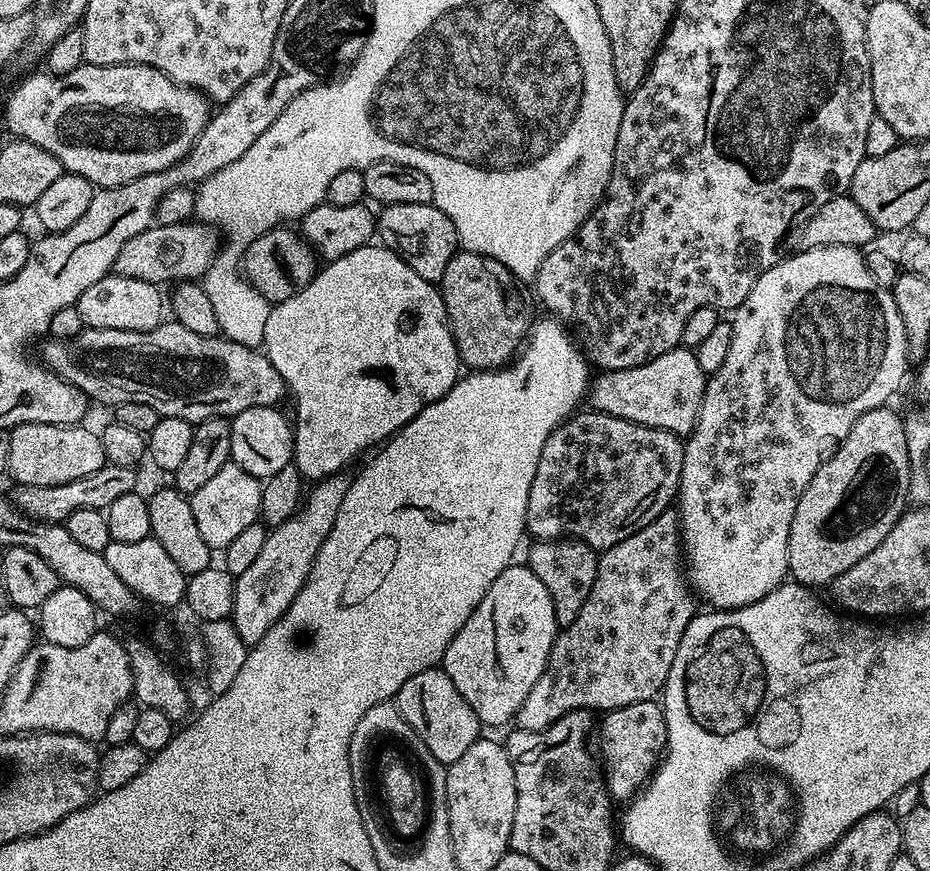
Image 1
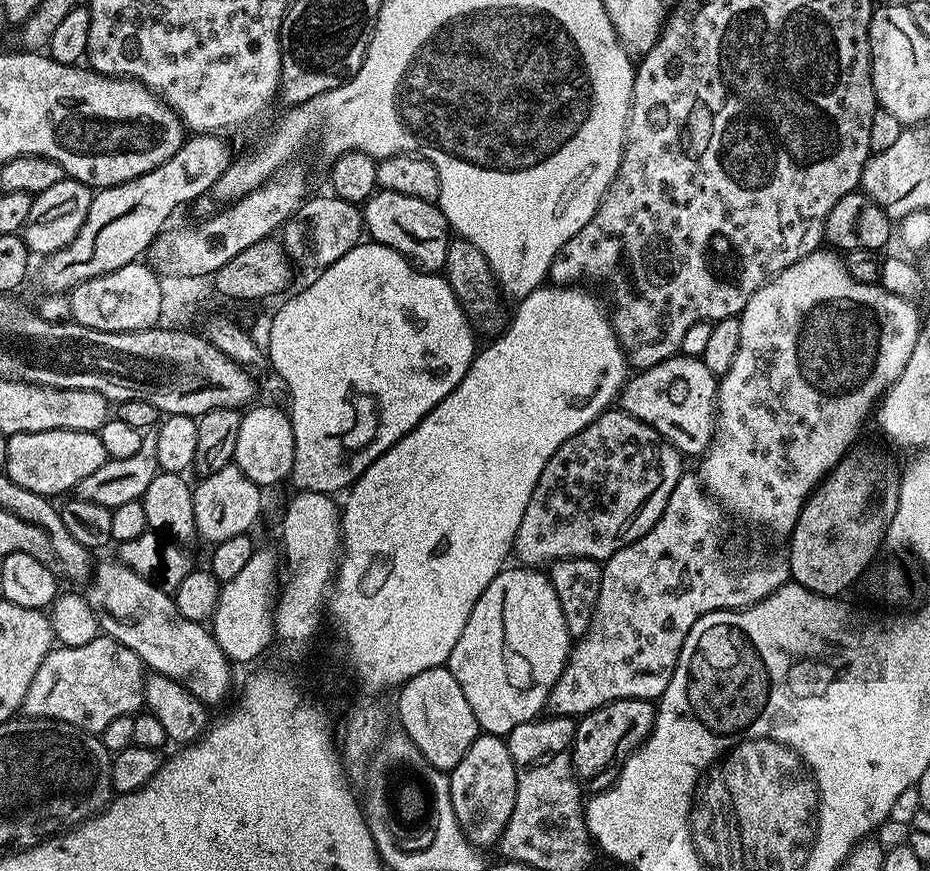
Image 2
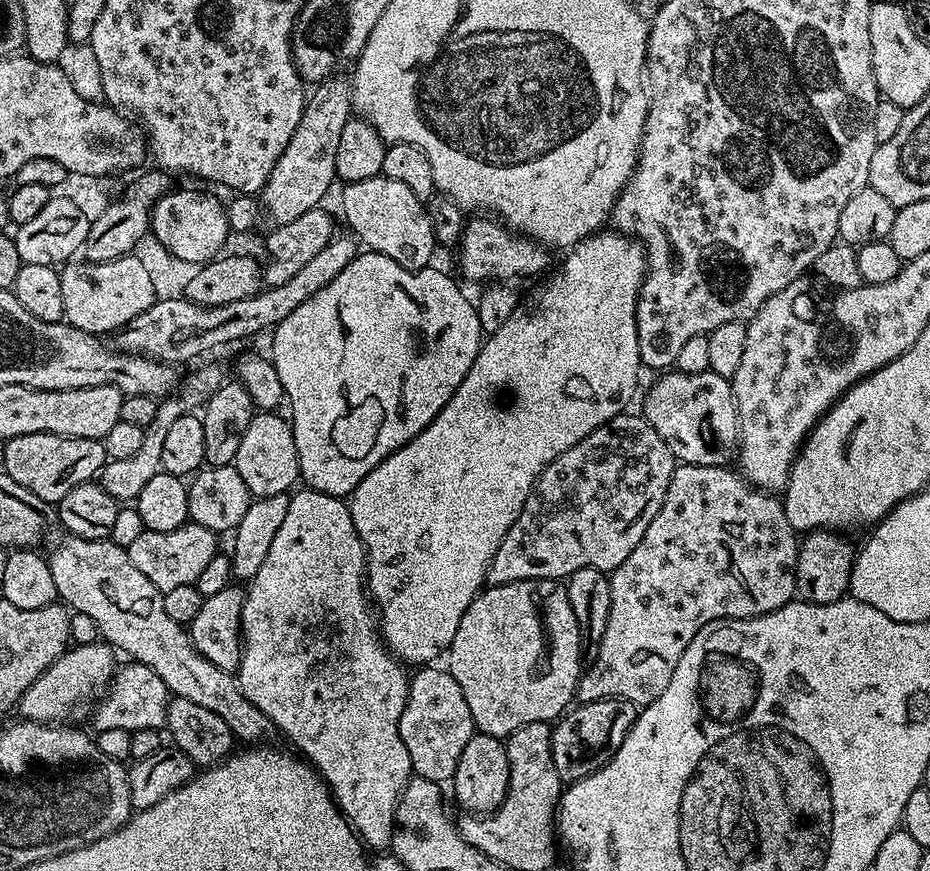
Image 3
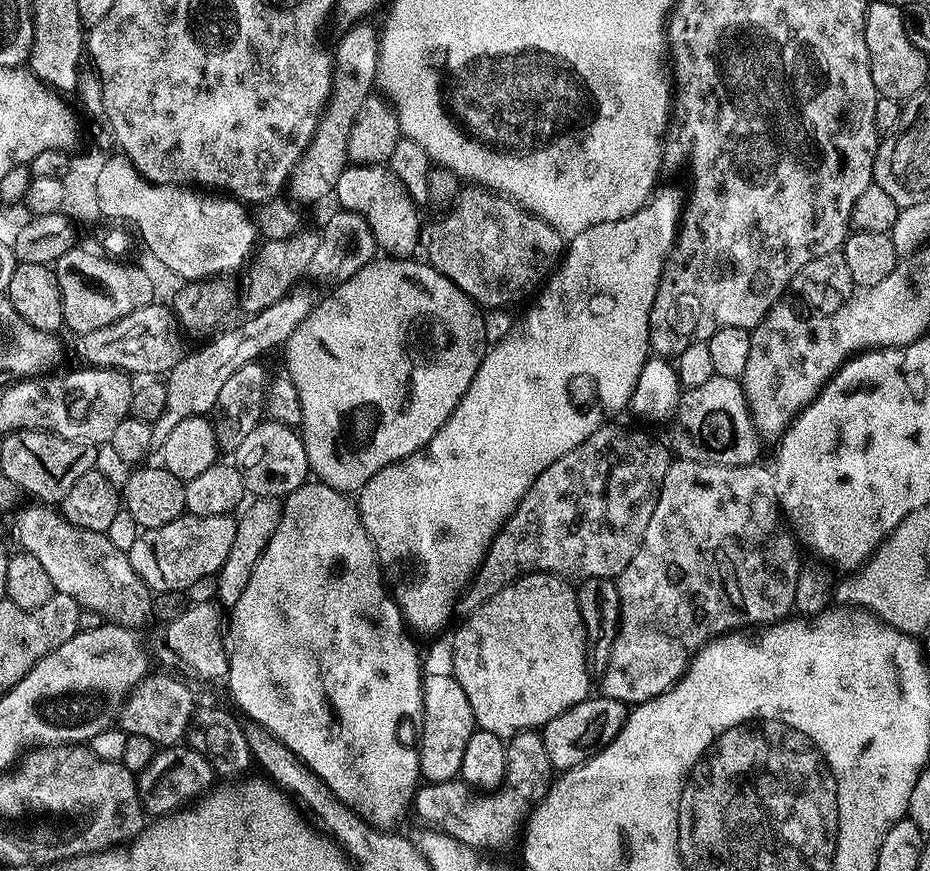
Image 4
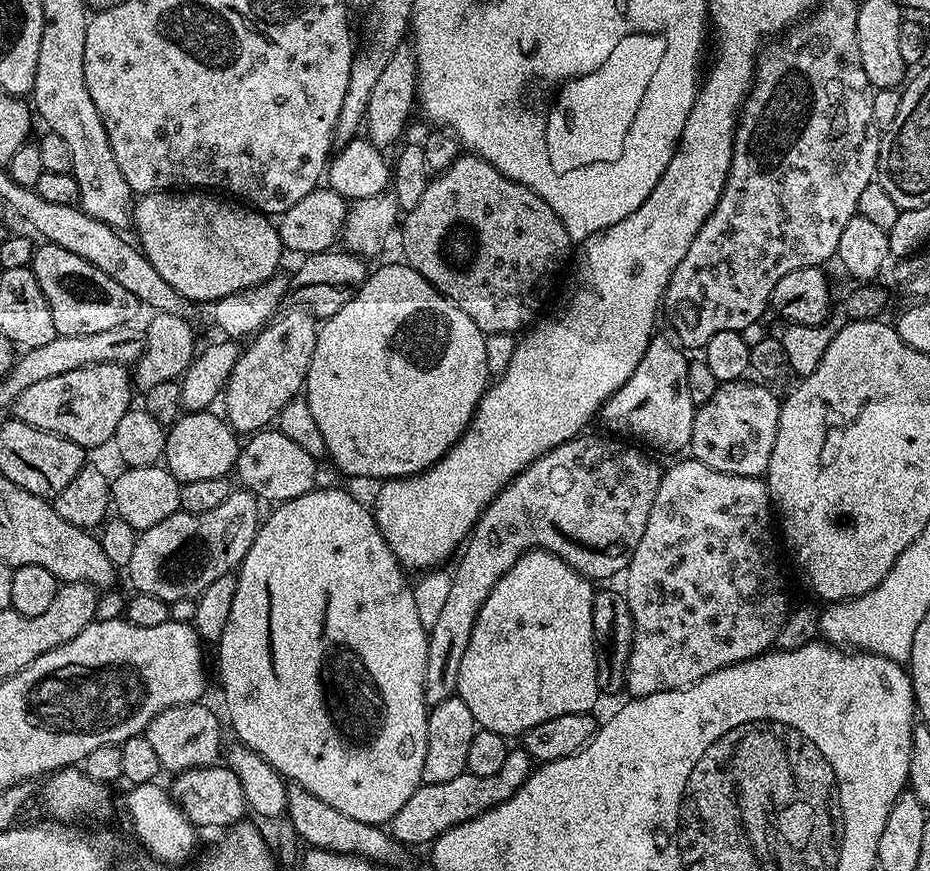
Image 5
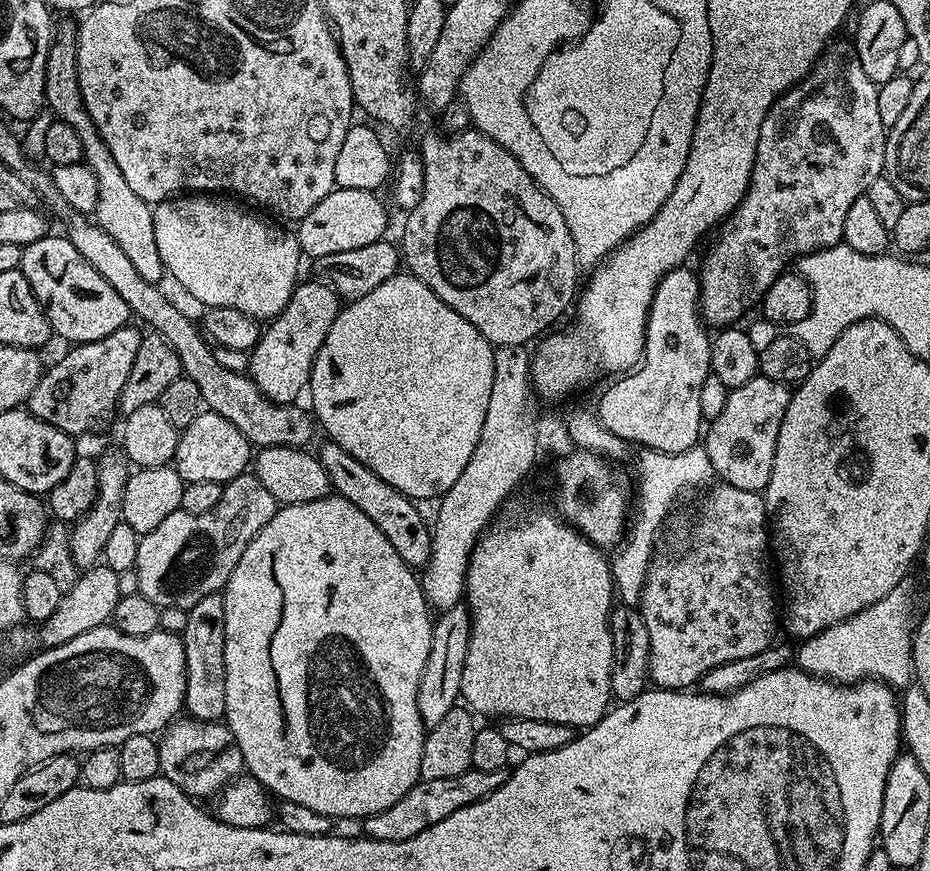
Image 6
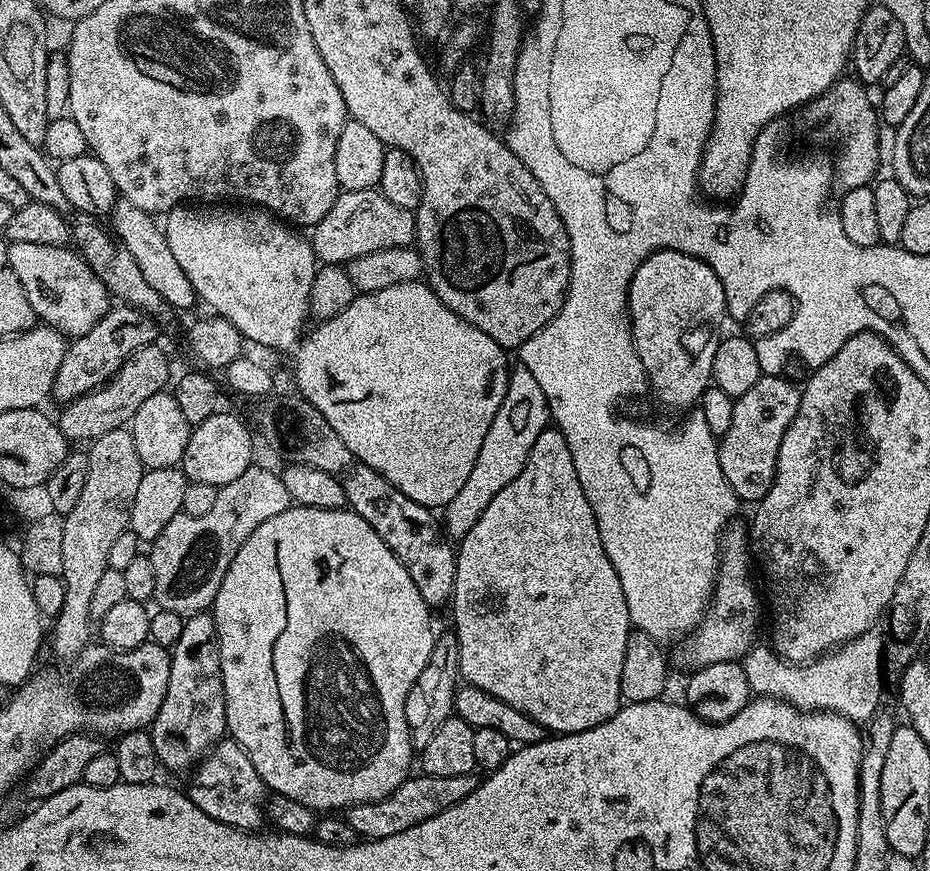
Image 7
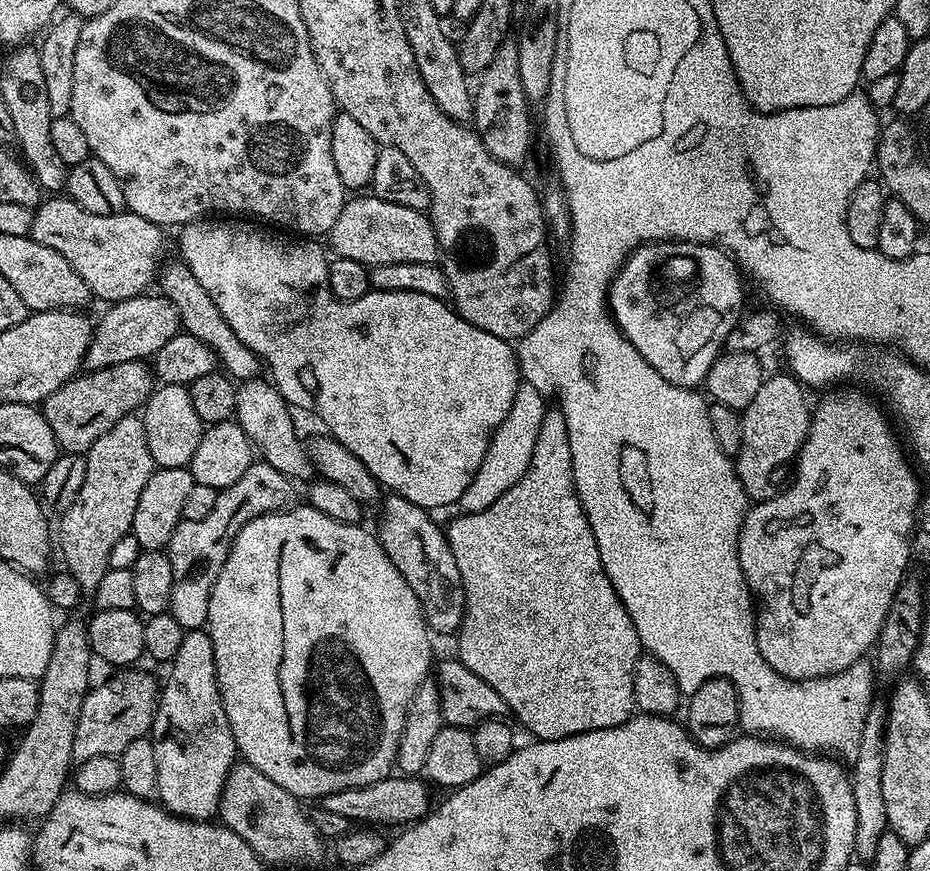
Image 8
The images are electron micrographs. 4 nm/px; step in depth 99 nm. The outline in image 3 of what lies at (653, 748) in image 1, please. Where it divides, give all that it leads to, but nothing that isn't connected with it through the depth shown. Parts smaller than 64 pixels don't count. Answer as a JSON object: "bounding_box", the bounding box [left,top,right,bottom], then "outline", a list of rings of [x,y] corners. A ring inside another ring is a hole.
{"bounding_box":[552,698,637,781],"outline":[[[613,698],[595,700],[589,704],[577,703],[559,717],[552,728],[552,757],[554,770],[558,770],[561,781],[581,780],[598,771],[620,749],[637,715],[637,705],[631,704],[629,700]]]}

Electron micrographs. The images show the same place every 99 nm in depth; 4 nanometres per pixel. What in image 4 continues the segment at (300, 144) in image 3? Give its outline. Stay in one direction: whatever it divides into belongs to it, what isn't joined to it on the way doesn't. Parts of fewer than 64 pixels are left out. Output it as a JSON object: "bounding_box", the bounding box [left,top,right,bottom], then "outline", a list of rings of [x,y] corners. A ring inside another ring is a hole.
{"bounding_box":[290,22,381,200],"outline":[[[356,22],[334,47],[334,73],[332,75],[332,93],[328,95],[328,104],[320,115],[320,121],[290,181],[291,199],[320,200],[323,196],[333,195],[342,170],[348,167],[348,147],[350,146],[350,129],[358,110],[368,96],[373,95],[373,86],[378,80],[378,58],[380,57],[381,33],[368,22]]]}

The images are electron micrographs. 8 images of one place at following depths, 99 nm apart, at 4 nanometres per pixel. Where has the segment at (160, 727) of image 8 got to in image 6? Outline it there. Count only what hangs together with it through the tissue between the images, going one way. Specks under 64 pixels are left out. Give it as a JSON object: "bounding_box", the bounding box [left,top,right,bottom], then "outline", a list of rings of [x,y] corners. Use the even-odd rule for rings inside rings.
{"bounding_box":[182,592,226,721],"outline":[[[220,592],[206,594],[188,609],[182,637],[186,650],[186,694],[183,711],[194,720],[219,721],[226,710],[226,610]]]}

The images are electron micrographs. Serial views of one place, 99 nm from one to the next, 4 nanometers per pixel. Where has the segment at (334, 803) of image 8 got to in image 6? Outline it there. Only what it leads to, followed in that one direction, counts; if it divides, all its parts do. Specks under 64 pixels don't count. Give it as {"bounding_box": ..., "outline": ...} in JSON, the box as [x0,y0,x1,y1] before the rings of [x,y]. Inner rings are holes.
{"bounding_box":[363,767,509,842],"outline":[[[471,767],[467,772],[458,774],[458,778],[434,778],[433,780],[420,780],[412,789],[394,806],[386,806],[378,814],[370,814],[363,817],[363,835],[370,840],[385,840],[386,842],[398,842],[406,838],[414,838],[422,830],[434,826],[434,822],[442,822],[442,818],[450,818],[454,810],[462,806],[470,806],[478,802],[483,796],[488,796],[498,786],[502,786],[508,780],[509,773],[505,770],[478,770]]]}

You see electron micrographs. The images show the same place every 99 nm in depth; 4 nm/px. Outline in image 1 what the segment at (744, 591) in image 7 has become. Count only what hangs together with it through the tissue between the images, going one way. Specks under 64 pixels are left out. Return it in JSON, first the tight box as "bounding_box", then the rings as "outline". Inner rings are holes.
{"bounding_box":[515,510,697,732],"outline":[[[669,510],[658,514],[650,526],[642,526],[642,530],[630,534],[630,538],[599,553],[594,586],[590,586],[586,603],[578,610],[578,618],[557,635],[546,670],[542,678],[534,682],[534,690],[526,694],[526,702],[522,702],[515,718],[515,727],[522,732],[537,732],[571,712],[611,710],[659,697],[670,666],[674,666],[674,654],[678,654],[682,634],[697,615],[696,604],[697,597],[682,567],[680,513]]]}

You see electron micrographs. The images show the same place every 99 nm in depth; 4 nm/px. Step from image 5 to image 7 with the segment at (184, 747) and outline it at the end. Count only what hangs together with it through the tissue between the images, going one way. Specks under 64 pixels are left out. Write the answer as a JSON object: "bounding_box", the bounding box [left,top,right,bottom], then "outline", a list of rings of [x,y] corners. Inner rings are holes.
{"bounding_box":[186,738,266,830],"outline":[[[225,738],[200,761],[195,769],[196,784],[186,788],[186,794],[202,810],[202,814],[210,814],[218,822],[231,828],[256,830],[266,820],[266,789],[258,770],[254,770],[254,762],[238,746],[236,741]]]}

